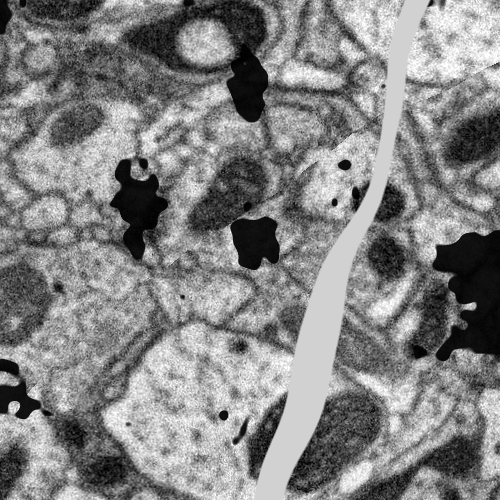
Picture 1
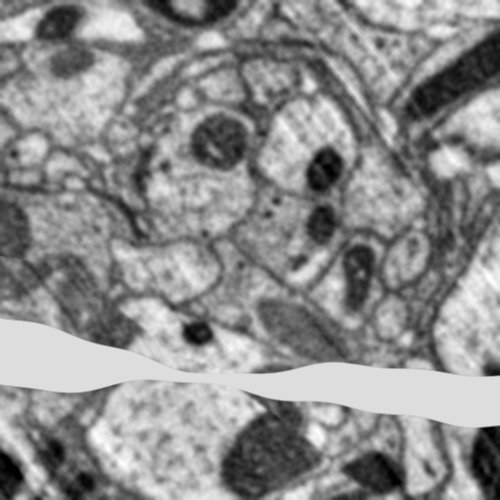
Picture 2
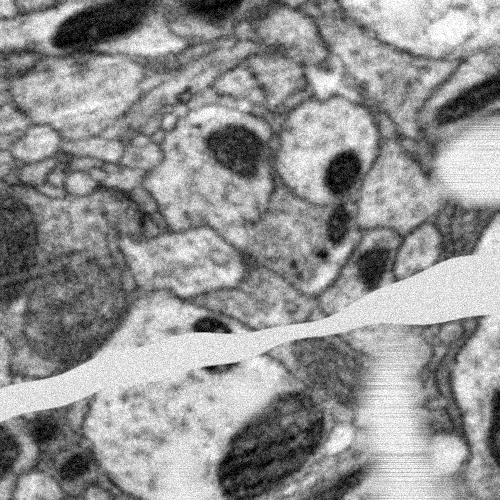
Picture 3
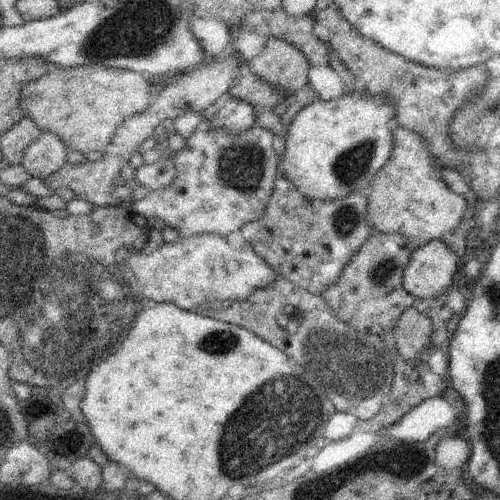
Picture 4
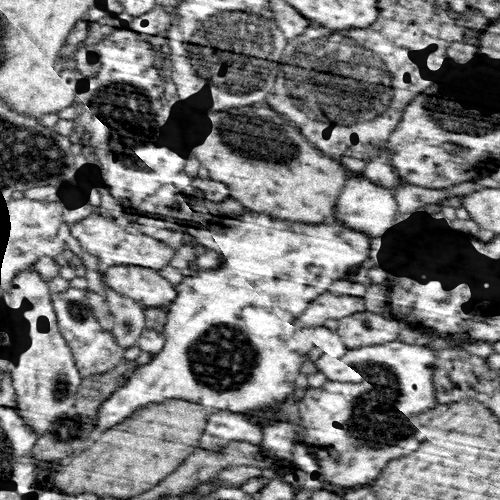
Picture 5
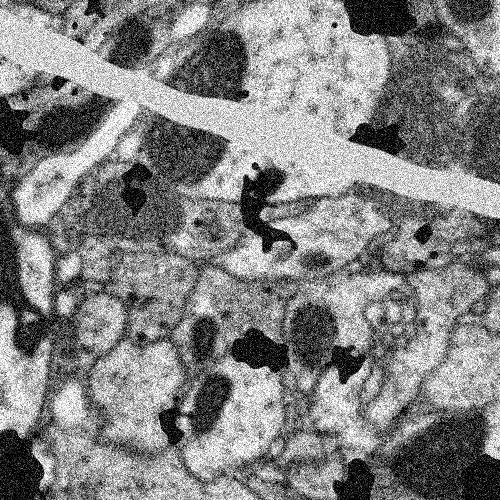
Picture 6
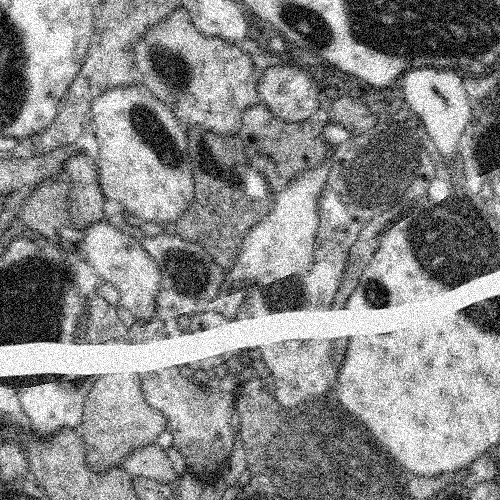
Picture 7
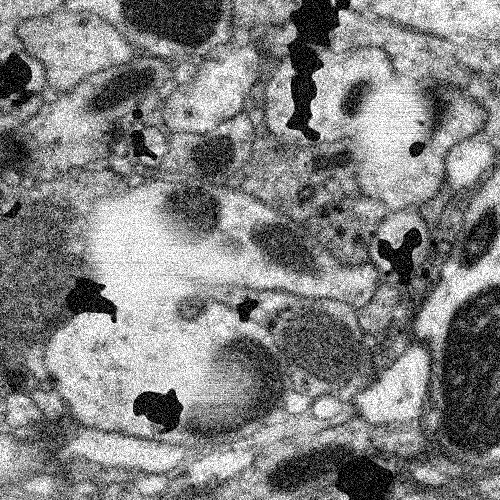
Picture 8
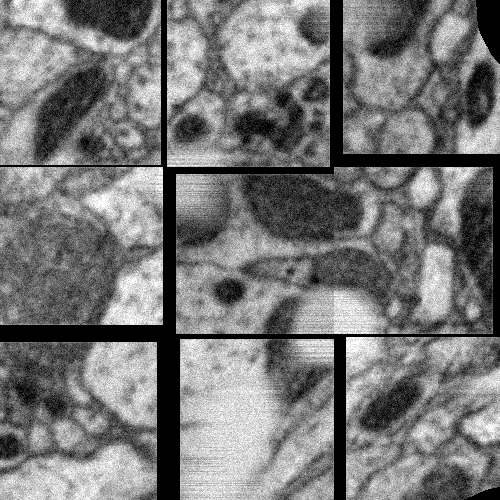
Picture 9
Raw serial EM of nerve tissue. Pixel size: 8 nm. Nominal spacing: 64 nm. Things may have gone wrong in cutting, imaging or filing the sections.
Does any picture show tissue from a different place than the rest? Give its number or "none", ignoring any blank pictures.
5

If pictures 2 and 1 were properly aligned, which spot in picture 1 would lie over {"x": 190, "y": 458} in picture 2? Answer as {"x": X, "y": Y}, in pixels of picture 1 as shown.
{"x": 223, "y": 450}

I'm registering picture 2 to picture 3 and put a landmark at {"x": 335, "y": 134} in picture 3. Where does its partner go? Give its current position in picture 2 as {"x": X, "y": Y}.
{"x": 325, "y": 117}

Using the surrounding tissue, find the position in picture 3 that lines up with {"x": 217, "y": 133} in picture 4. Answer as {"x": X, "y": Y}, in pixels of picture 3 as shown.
{"x": 213, "y": 117}

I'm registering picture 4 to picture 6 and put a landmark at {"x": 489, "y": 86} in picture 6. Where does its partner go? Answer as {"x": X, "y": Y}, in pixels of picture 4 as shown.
{"x": 0, "y": 330}

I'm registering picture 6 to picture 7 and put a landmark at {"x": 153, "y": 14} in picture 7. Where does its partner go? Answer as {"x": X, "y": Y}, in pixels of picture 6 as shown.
{"x": 102, "y": 474}

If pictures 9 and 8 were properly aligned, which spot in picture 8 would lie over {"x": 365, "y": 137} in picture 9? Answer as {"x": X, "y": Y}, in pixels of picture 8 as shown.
{"x": 366, "y": 221}

